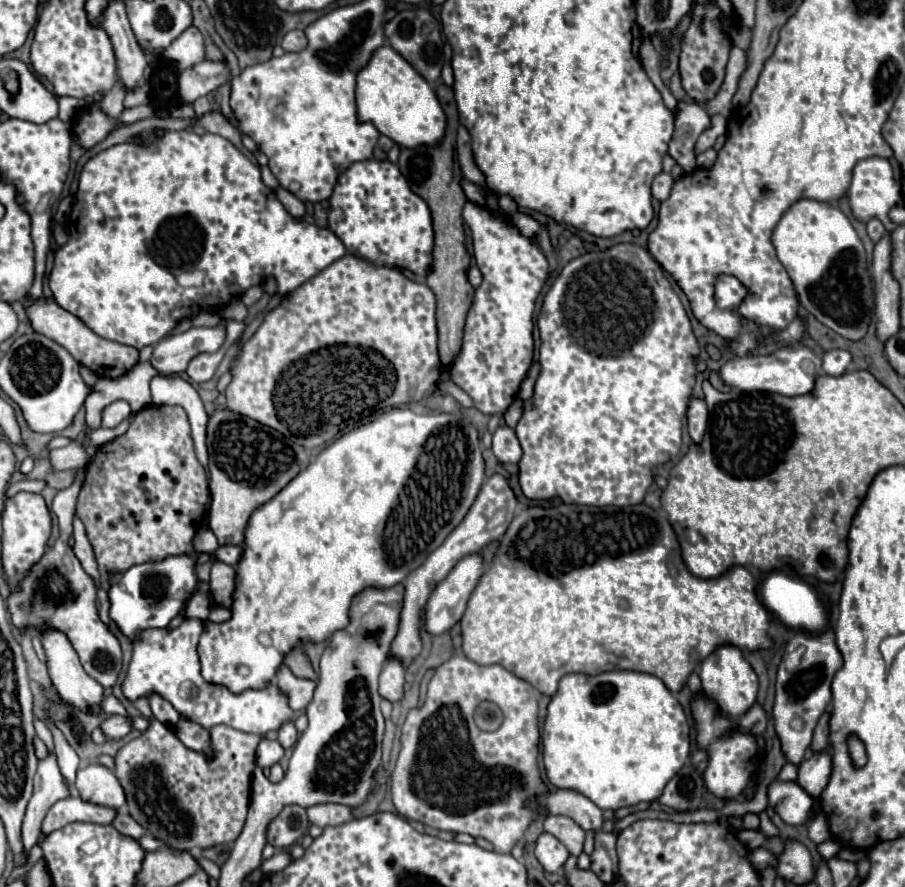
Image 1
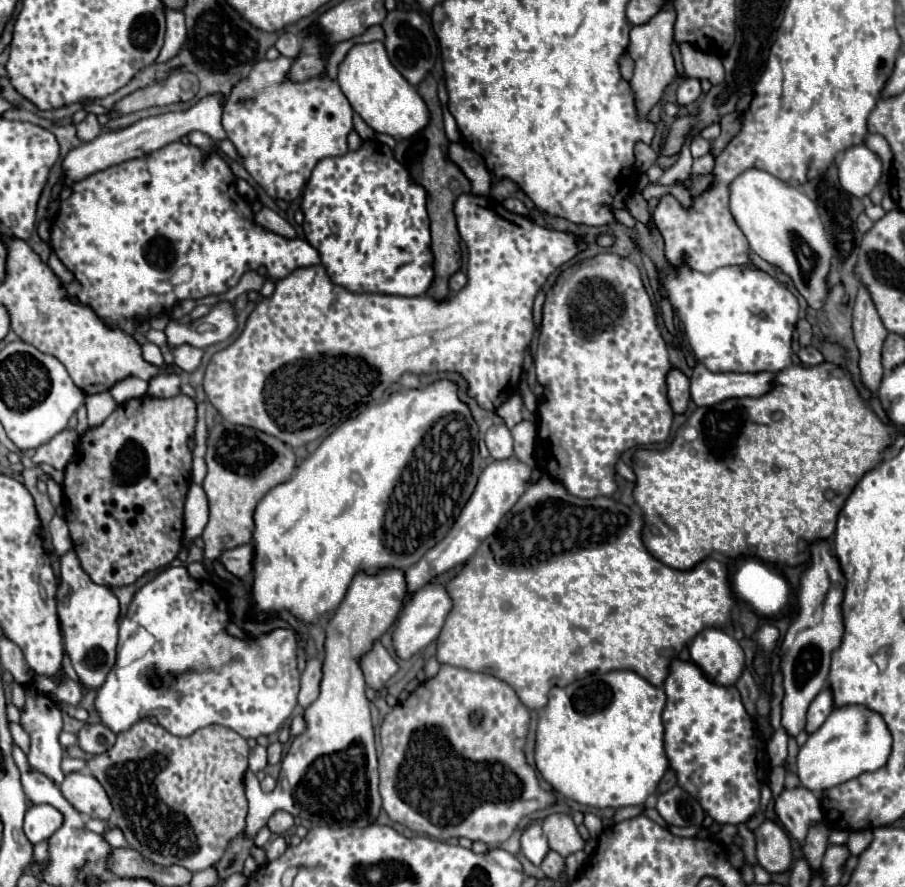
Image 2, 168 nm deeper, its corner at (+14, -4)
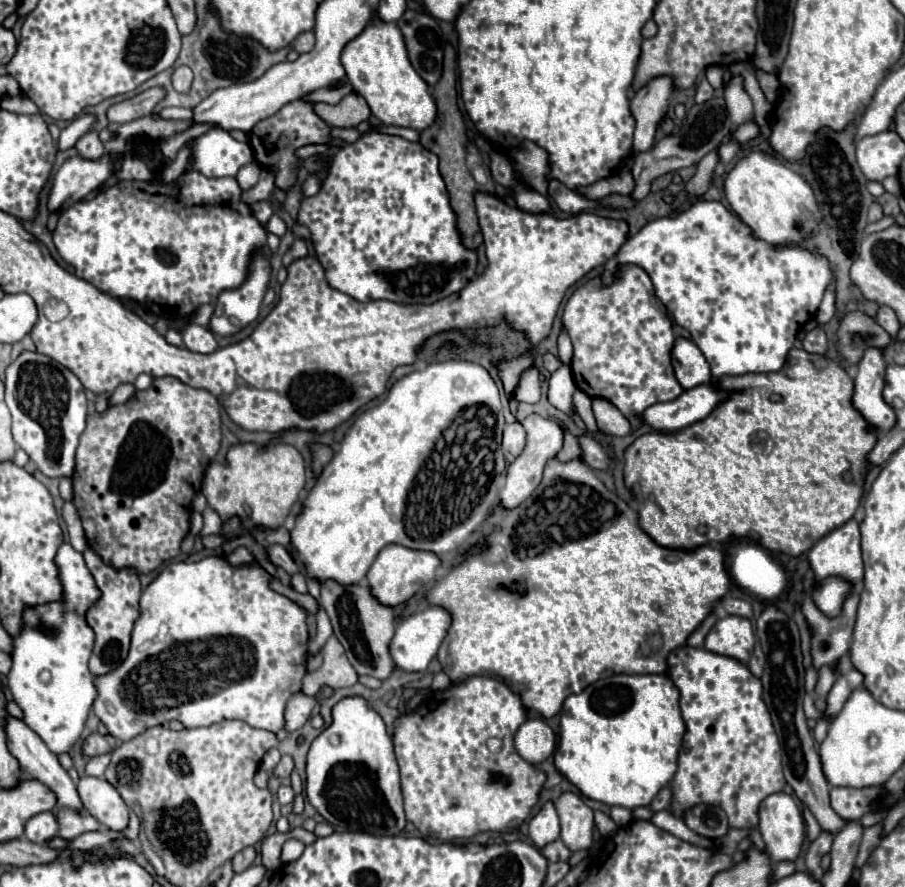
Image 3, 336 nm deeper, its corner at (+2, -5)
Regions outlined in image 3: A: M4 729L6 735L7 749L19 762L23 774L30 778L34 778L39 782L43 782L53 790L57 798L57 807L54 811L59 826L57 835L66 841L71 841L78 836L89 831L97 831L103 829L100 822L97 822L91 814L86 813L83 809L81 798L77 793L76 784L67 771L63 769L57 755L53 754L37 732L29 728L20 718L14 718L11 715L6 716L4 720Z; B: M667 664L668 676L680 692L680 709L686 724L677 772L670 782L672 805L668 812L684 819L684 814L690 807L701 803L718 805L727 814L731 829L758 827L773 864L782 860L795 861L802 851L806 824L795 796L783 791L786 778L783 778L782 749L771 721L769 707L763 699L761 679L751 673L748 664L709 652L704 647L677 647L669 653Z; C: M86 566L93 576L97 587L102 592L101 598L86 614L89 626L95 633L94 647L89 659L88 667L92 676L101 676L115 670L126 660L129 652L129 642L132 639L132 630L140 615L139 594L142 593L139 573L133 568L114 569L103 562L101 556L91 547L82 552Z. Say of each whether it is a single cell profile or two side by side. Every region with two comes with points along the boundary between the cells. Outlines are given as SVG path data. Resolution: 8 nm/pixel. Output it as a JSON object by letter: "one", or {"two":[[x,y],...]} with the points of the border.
{"A":{"two":[[57,807],[79,809],[84,812]]},"B":{"two":[[782,791],[775,791],[769,794],[758,805],[758,826]]},"C":"one"}

